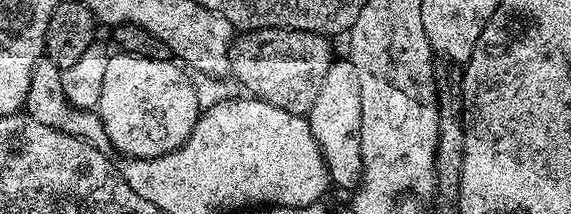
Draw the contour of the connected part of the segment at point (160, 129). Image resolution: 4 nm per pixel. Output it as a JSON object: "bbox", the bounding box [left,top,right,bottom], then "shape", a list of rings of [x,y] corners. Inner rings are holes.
{"bbox":[99,50,199,158],"shape":[[[137,50],[121,51],[125,52],[118,56],[110,55],[105,61],[99,120],[104,124],[118,153],[133,152],[129,154],[153,158],[166,149],[176,148],[193,133],[199,117],[197,92],[189,81],[190,73],[176,59],[173,61],[164,60],[161,56],[140,56],[141,52]],[[145,120],[149,123],[146,132]]]}

